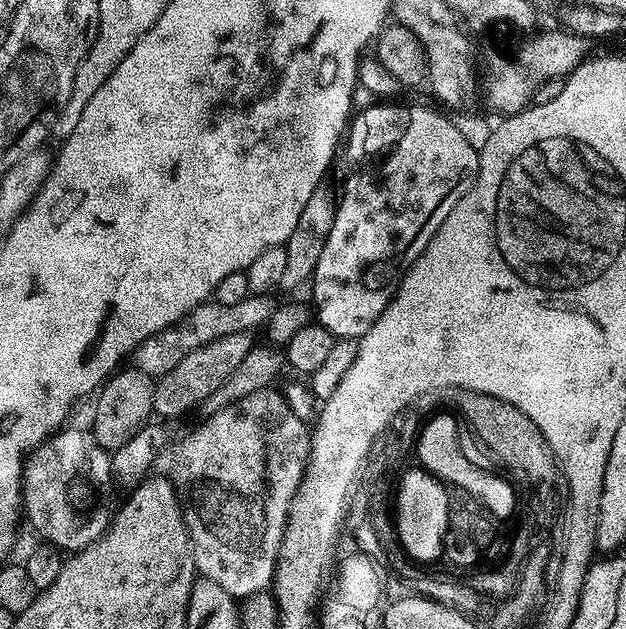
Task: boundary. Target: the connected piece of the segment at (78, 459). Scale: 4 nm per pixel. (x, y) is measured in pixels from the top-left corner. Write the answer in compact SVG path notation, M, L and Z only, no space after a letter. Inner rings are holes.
M71 428L60 430L28 456L24 464L23 496L21 498L26 522L28 519L44 542L67 553L80 552L94 544L107 532L115 513L114 503L111 505L115 497L113 493L115 476L110 452L103 449L88 430L81 431Z

